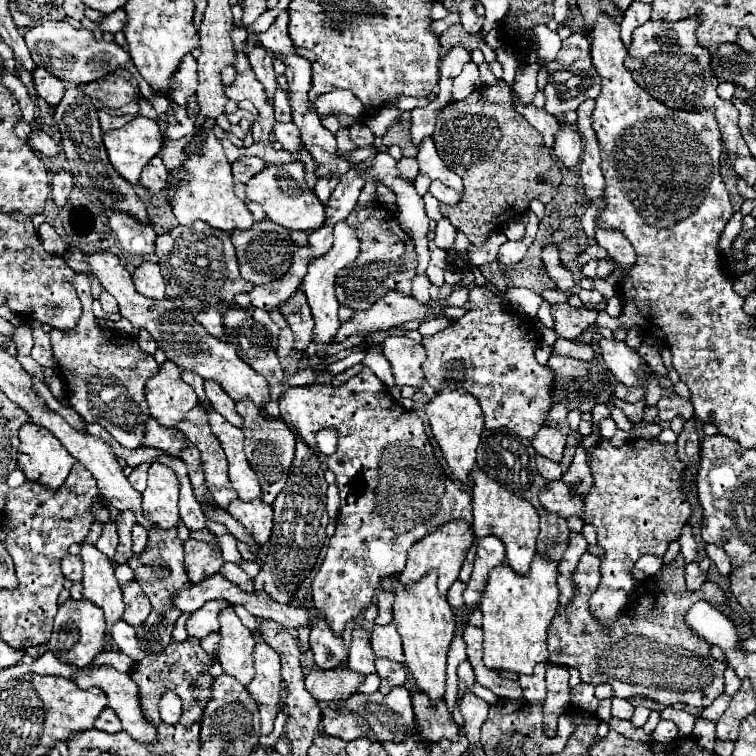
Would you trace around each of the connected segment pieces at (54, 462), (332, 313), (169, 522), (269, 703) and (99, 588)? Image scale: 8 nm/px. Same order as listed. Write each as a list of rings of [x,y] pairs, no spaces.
[[[28,422],[20,428],[18,464],[28,480],[38,480],[50,488],[58,488],[64,484],[76,462],[54,434]]]
[[[340,222],[338,226],[334,226],[334,246],[330,248],[328,254],[316,258],[308,266],[308,274],[302,280],[302,290],[308,296],[308,304],[310,304],[314,322],[316,322],[314,342],[318,344],[318,356],[324,356],[322,354],[322,346],[332,342],[334,332],[338,332],[338,326],[340,326],[340,318],[338,318],[338,306],[340,304],[336,302],[336,296],[334,296],[334,280],[336,280],[336,274],[338,274],[338,270],[342,270],[344,266],[348,266],[356,256],[358,256],[358,238],[350,230],[350,226],[346,226],[344,222]]]
[[[158,462],[150,466],[148,486],[142,492],[142,510],[160,528],[178,526],[178,478],[172,468]]]
[[[258,642],[254,648],[254,666],[256,676],[250,682],[248,692],[258,704],[262,718],[262,734],[270,734],[274,728],[276,714],[280,710],[280,656],[266,642]]]
[[[92,544],[82,546],[80,556],[84,562],[84,598],[104,610],[106,626],[112,628],[124,612],[122,590],[114,576],[114,568],[110,560]]]

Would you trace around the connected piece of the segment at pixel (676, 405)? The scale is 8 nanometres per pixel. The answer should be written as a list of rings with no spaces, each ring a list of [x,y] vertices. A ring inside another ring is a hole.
[[[679,395],[673,398],[662,398],[657,404],[658,419],[664,422],[670,422],[675,417],[681,417],[685,421],[694,415],[694,409],[690,400],[684,399]]]

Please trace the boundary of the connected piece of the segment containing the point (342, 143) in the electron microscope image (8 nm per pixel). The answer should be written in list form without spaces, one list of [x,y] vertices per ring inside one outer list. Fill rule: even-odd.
[[[342,128],[342,130],[336,134],[336,138],[338,138],[338,150],[340,150],[342,156],[348,156],[348,154],[352,154],[354,150],[358,150],[358,146],[352,142],[352,138],[350,138],[350,134],[348,134],[346,128]]]

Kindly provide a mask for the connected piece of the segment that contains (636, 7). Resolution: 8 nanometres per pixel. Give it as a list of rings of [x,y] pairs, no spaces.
[[[632,2],[632,4],[628,6],[628,10],[624,12],[624,20],[622,20],[622,24],[620,24],[620,36],[622,36],[622,42],[624,42],[626,48],[630,48],[634,28],[638,28],[638,26],[642,26],[644,22],[650,20],[650,10],[652,10],[650,4]]]

